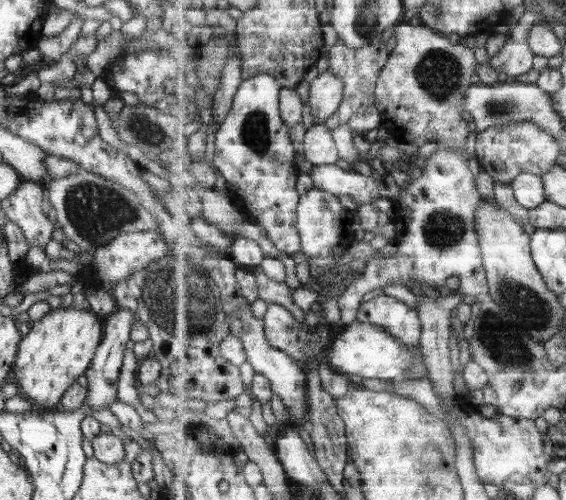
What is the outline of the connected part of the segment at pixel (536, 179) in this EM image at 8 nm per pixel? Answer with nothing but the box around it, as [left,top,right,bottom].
[511,172,550,210]

